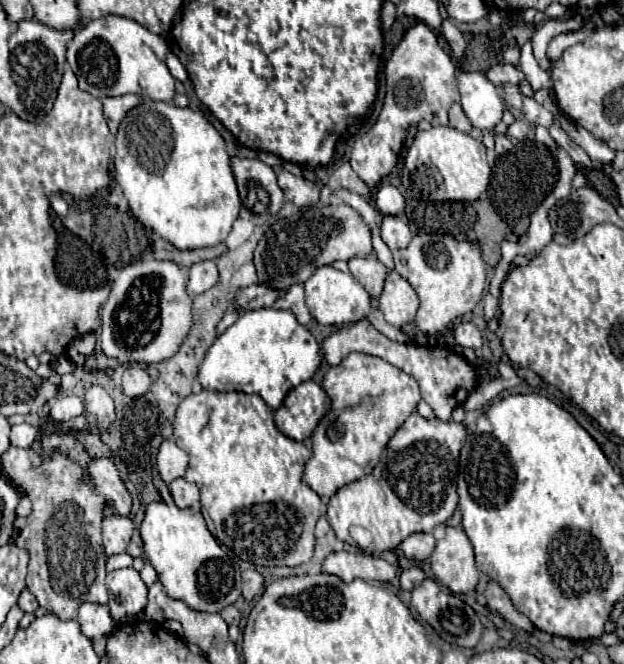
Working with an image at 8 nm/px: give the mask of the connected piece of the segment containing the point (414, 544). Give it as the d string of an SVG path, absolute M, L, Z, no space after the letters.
M414 533L410 535L402 545L400 551L406 559L416 559L416 561L424 561L432 555L434 551L434 537L432 533Z

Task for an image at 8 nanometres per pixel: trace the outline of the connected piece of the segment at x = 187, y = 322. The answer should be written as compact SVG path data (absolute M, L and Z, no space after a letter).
M158 259L132 263L120 269L112 293L102 307L100 347L104 355L114 357L120 363L136 361L142 365L172 357L192 325L192 299L186 293L186 277L188 269Z

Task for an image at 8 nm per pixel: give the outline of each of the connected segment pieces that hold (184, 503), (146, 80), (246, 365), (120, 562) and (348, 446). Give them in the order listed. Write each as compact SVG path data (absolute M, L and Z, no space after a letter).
M176 479L172 481L170 485L170 493L174 497L174 503L178 507L192 507L194 503L200 501L200 493L198 493L198 487L188 483L186 479Z
M108 15L92 21L92 29L80 29L74 33L66 59L78 77L80 89L98 99L134 93L152 101L172 101L174 77L166 67L166 53L168 43L162 35L150 33L134 19Z
M282 309L246 311L234 325L216 337L198 367L198 381L206 391L256 393L268 409L276 411L286 393L312 379L320 367L320 347L314 335L296 321L294 313Z
M128 553L112 555L112 557L108 557L108 561L106 561L106 569L108 569L108 571L124 569L124 567L130 567L130 565L132 565L132 557L130 557Z
M348 353L340 361L340 365L330 367L326 371L322 387L328 393L332 405L330 405L330 411L320 419L318 427L312 433L312 457L306 461L304 481L318 495L330 497L340 487L372 473L372 469L378 463L390 437L406 421L406 417L416 411L416 405L420 403L420 389L418 389L418 383L414 381L414 377L410 377L404 371L400 371L398 367L382 361L380 357L366 355L366 353Z

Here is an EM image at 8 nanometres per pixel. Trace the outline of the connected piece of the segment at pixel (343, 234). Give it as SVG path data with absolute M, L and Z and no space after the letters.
M346 203L310 205L302 207L290 219L278 219L258 241L254 251L254 265L258 281L274 289L288 289L304 283L318 267L330 265L336 259L348 261L352 257L368 257L372 253L372 231L358 211Z

